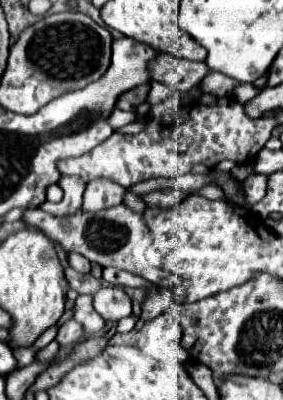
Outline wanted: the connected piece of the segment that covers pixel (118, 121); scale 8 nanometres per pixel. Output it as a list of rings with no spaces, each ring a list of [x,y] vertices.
[[[115,109],[113,115],[111,115],[111,127],[113,129],[119,129],[123,125],[129,125],[133,121],[139,121],[139,115],[137,113],[129,113],[129,111],[121,111],[121,109]]]

